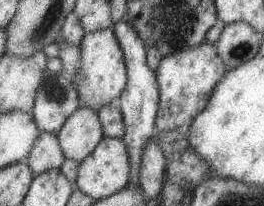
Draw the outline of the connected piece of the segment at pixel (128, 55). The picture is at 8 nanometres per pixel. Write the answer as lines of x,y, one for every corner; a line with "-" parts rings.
122,17
115,21
115,24
112,25
112,29
124,56
123,60
127,75
126,85
117,97
118,102
116,107
121,111
123,117
123,136
121,140
126,146
131,163
128,184
137,185
141,149
145,148
145,143
153,137
154,122
156,112
158,111
157,103
159,100
159,91
155,73
146,65
144,58
146,50
145,43
140,39
140,36
132,27
132,24
126,17

